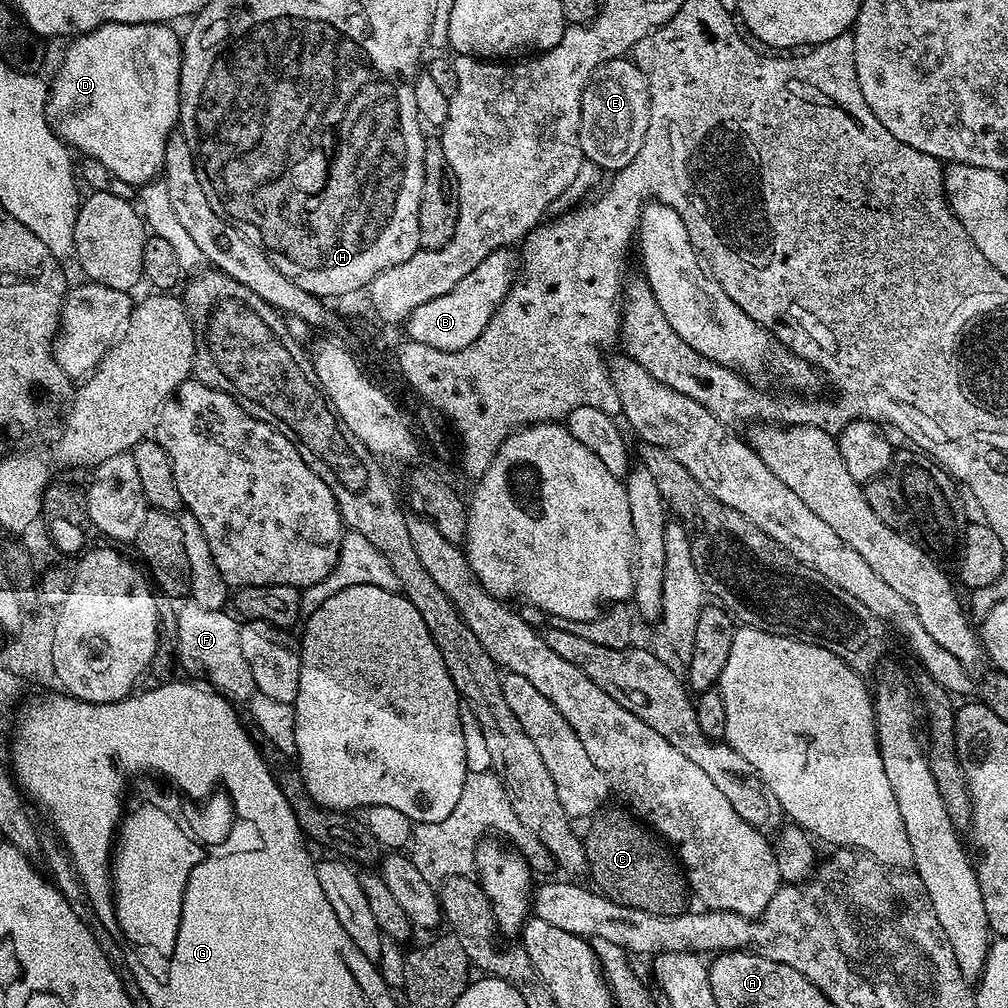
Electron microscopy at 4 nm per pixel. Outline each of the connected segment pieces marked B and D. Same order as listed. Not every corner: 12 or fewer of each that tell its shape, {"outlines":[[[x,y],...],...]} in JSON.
{"outlines":[[[499,248],[452,292],[422,302],[407,339],[470,346],[512,289],[518,256]],[[168,24],[75,37],[54,134],[122,182],[164,171],[180,122]]]}

